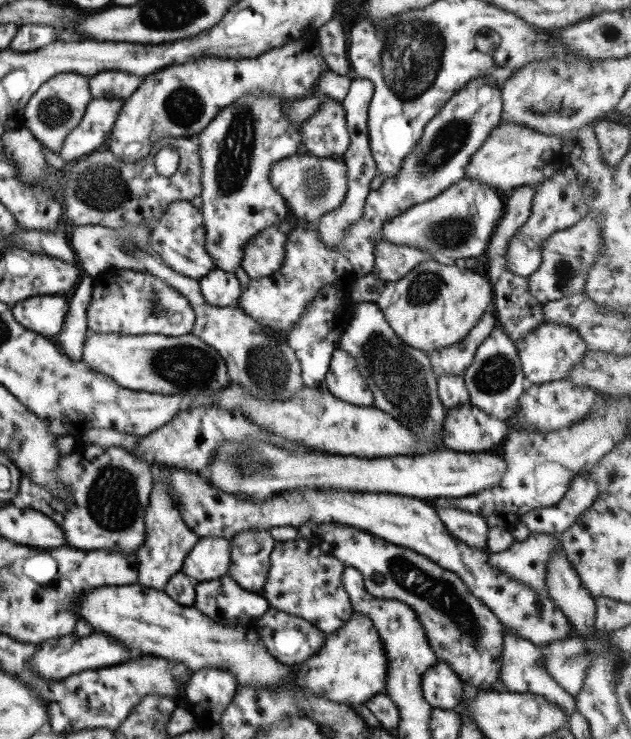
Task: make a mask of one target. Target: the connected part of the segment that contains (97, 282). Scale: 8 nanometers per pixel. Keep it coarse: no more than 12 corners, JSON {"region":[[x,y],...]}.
{"region":[[117,269],[94,279],[95,334],[180,337],[195,312],[158,276]]}

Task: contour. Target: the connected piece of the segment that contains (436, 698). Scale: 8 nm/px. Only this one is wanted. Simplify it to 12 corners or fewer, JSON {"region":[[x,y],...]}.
{"region":[[439,661],[422,676],[433,708],[457,709],[463,680]]}

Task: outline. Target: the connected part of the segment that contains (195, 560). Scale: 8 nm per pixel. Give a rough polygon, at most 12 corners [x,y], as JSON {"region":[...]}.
{"region":[[200,538],[181,571],[195,582],[228,575],[230,542]]}

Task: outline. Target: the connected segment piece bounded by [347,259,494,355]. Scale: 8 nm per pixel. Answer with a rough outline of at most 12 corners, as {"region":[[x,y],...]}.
{"region":[[418,264],[398,282],[359,278],[404,344],[461,343],[492,309],[484,274]]}

